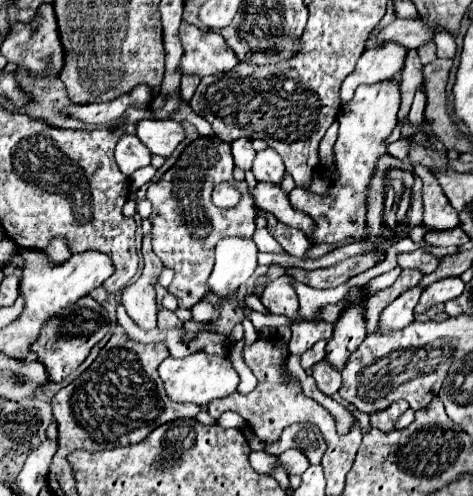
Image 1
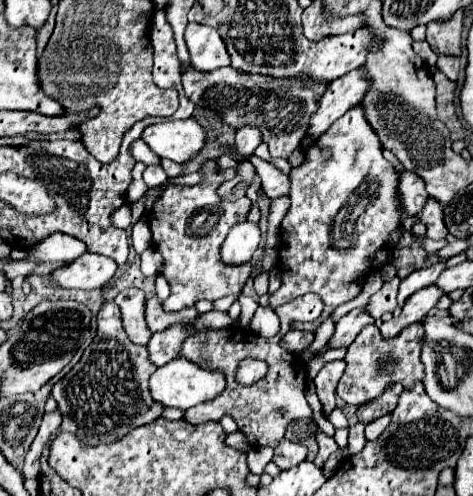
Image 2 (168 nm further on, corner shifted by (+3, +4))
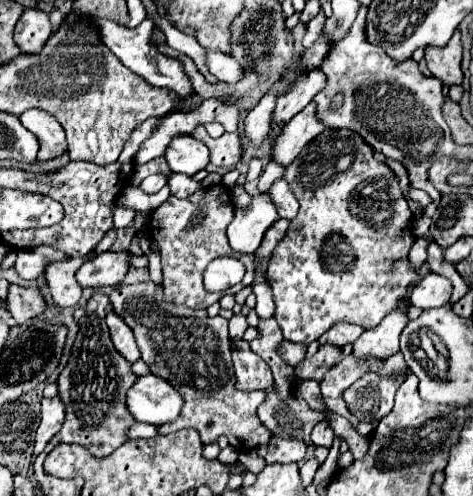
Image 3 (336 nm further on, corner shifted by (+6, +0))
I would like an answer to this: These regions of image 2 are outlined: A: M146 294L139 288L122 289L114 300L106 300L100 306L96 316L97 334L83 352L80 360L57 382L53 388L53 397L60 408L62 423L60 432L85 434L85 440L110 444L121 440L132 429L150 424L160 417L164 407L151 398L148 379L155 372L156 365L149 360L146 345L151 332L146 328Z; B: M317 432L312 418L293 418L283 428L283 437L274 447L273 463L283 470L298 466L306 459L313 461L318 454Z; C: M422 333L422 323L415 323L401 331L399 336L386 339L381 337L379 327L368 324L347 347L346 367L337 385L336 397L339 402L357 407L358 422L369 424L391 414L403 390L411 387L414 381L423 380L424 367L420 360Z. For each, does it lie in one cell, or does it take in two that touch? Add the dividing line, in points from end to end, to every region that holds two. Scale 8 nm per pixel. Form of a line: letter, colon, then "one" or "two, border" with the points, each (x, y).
A: two, border (113, 301), (116, 303), (121, 326), (128, 339), (132, 343), (145, 347)
B: two, border (283, 435), (289, 440), (300, 442), (307, 449), (308, 458)
C: two, border (404, 388), (398, 380), (394, 380), (379, 395), (366, 400), (357, 407)

